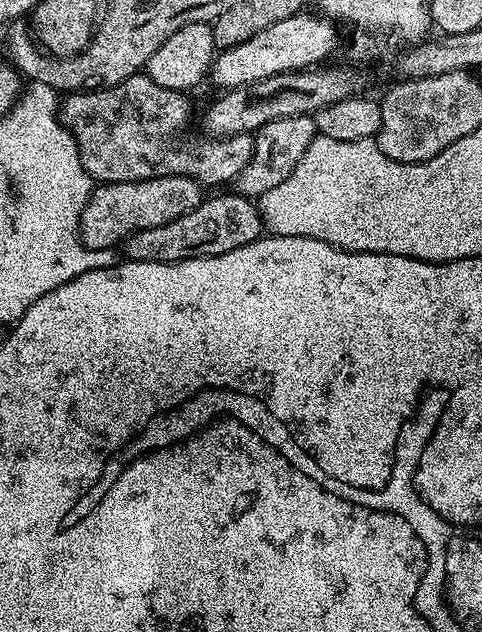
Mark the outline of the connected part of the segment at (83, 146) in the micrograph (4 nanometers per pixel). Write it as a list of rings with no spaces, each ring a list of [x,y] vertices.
[[[139,72],[128,76],[115,86],[106,86],[103,90],[83,90],[70,92],[60,102],[62,125],[70,129],[70,135],[76,140],[76,148],[88,176],[98,184],[107,182],[139,182],[152,180],[160,176],[184,176],[197,178],[199,183],[226,182],[233,183],[248,160],[252,160],[254,151],[254,134],[241,134],[231,138],[211,138],[190,134],[187,138],[177,138],[177,134],[190,122],[190,102],[180,90],[160,88],[156,80],[146,73]]]

